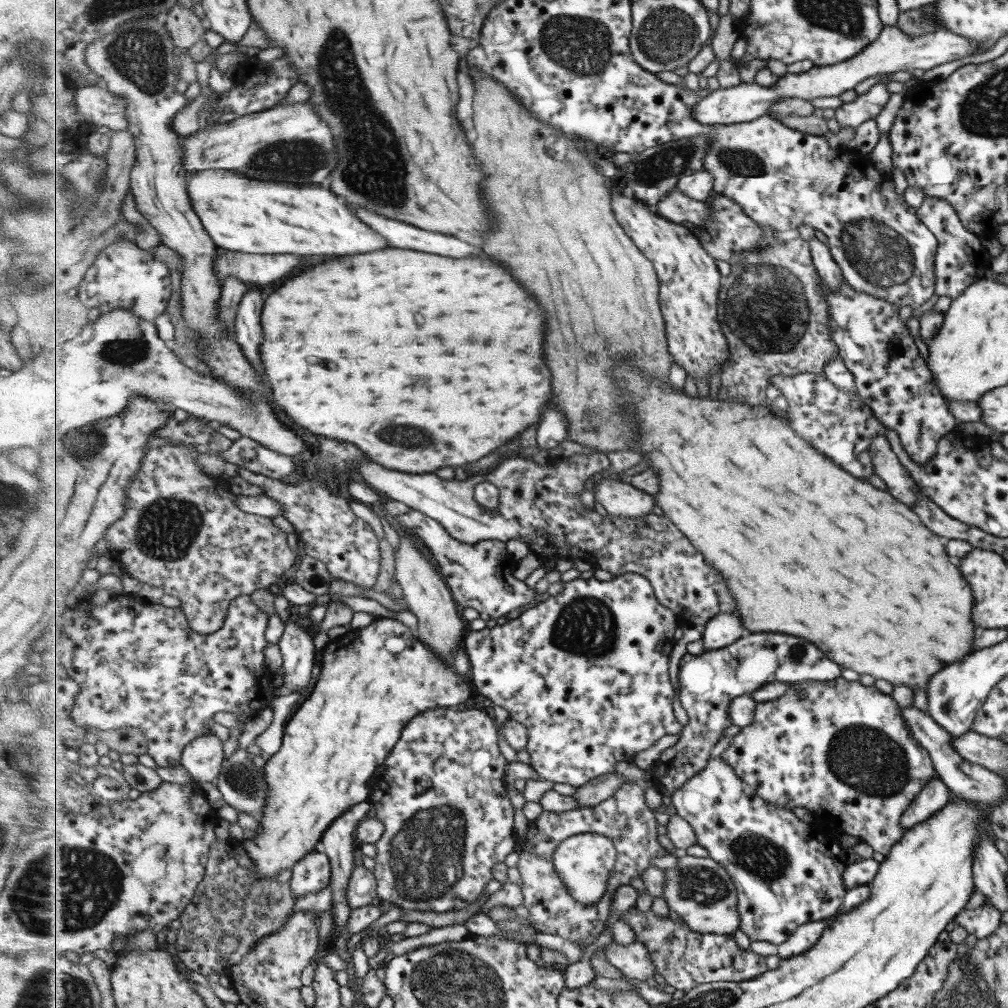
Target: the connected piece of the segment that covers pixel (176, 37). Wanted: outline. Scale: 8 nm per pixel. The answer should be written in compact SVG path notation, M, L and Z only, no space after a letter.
M177 3L164 16L167 28L171 31L173 43L182 50L188 50L203 40L206 34L203 20L187 6Z

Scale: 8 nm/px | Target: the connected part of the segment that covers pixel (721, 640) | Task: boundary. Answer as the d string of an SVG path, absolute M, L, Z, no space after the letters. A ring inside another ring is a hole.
M738 612L718 614L702 629L704 650L719 650L731 646L748 634L742 617Z

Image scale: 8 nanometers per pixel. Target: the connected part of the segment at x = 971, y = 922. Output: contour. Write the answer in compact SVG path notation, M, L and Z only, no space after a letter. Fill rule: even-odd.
M983 903L973 910L961 910L955 916L955 922L975 938L985 938L999 928L1000 912L989 903Z

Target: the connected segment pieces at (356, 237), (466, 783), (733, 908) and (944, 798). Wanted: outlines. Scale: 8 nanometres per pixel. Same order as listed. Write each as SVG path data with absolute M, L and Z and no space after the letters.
M209 169L208 171L197 171L191 179L188 179L189 196L193 200L193 209L196 210L197 216L200 217L201 223L204 228L208 230L219 250L227 249L230 251L255 253L255 254L363 254L363 252L373 252L373 250L381 250L381 248L389 246L389 238L383 236L379 232L375 232L373 228L369 228L369 224L365 224L365 220L361 220L361 216L349 209L347 204L341 200L340 196L332 191L331 188L322 188L321 183L311 183L305 185L284 183L284 182L271 182L266 180L253 180L249 179L241 173L235 171L226 171L225 169Z
M437 706L411 719L408 726L404 728L399 742L393 748L388 759L385 760L385 772L383 776L377 778L372 784L372 795L369 798L370 803L376 810L376 816L384 821L385 833L379 839L376 846L376 856L374 873L378 880L378 894L382 900L383 906L395 904L397 907L405 910L421 910L421 912L449 912L458 911L467 908L487 888L487 884L493 880L493 868L507 860L507 856L513 852L515 843L518 840L515 834L515 806L509 796L507 783L504 782L504 772L507 760L499 750L499 730L495 719L487 711L475 709L475 706L469 709L459 710L457 707Z
M687 854L677 860L675 867L665 869L665 874L667 874L667 883L663 898L668 908L681 916L681 919L685 920L695 932L728 935L741 928L740 889L737 888L724 865L718 864L709 856L699 858Z
M935 774L935 777L929 779L921 787L921 791L909 802L907 810L899 816L901 829L905 831L915 824L923 822L923 820L935 814L937 810L941 809L951 799L949 789Z

